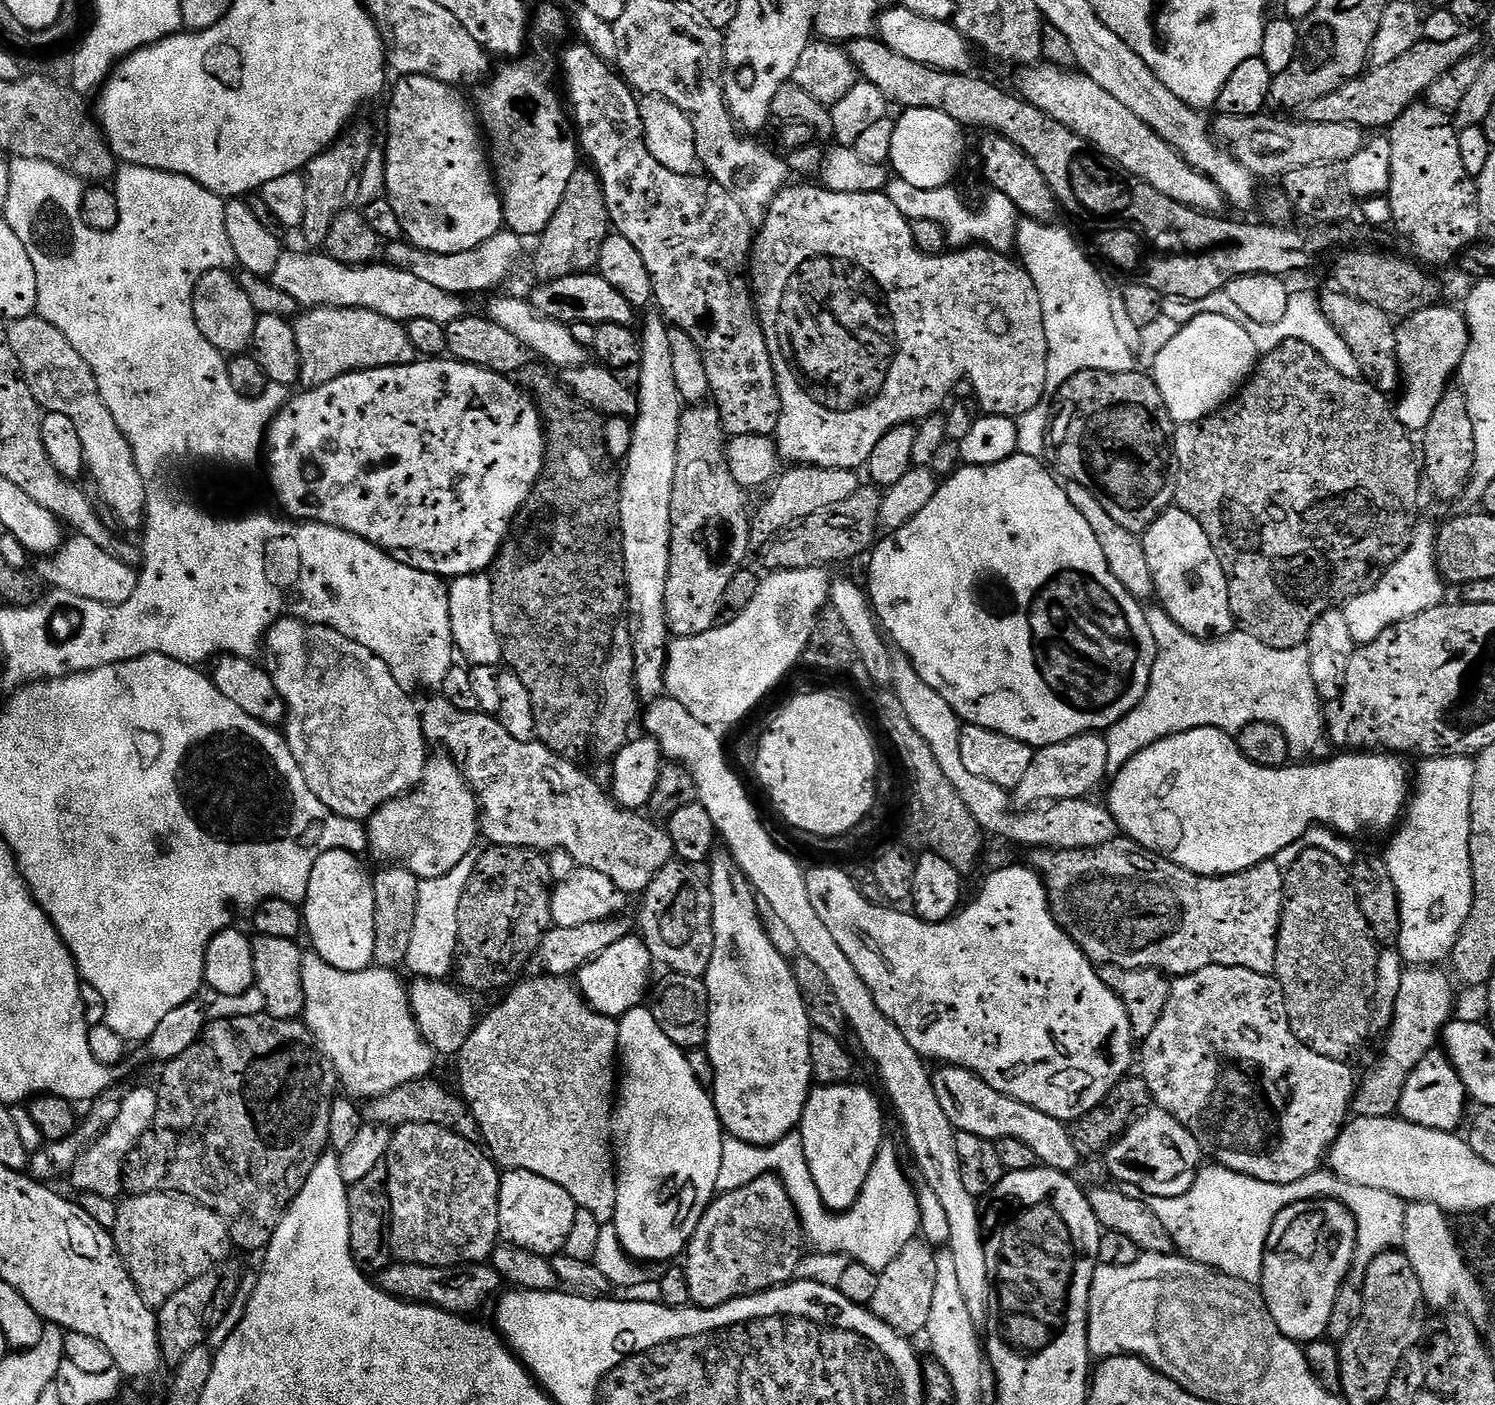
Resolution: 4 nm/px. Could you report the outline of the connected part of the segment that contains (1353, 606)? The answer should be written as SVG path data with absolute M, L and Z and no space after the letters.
M1424 522L1417 523L1416 533L1412 535L1410 546L1404 551L1402 558L1398 558L1398 562L1390 566L1387 574L1370 591L1356 596L1345 604L1342 611L1346 624L1352 640L1358 646L1369 644L1390 625L1445 603L1446 581L1436 569L1436 534L1435 527L1431 528Z

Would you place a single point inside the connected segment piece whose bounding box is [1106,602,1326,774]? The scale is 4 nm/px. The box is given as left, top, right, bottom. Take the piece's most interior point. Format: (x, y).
(1226, 684)

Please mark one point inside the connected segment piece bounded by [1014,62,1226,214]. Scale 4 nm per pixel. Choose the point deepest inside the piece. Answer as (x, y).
(1068, 96)

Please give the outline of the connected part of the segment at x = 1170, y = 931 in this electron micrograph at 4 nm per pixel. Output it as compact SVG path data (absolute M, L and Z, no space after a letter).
M1127 838L1093 848L1037 848L1031 856L1031 867L1039 872L1048 891L1052 917L1097 966L1109 964L1126 970L1157 968L1169 978L1189 976L1211 964L1254 970L1263 976L1276 971L1276 939L1283 913L1285 873L1273 859L1229 876L1199 876Z

